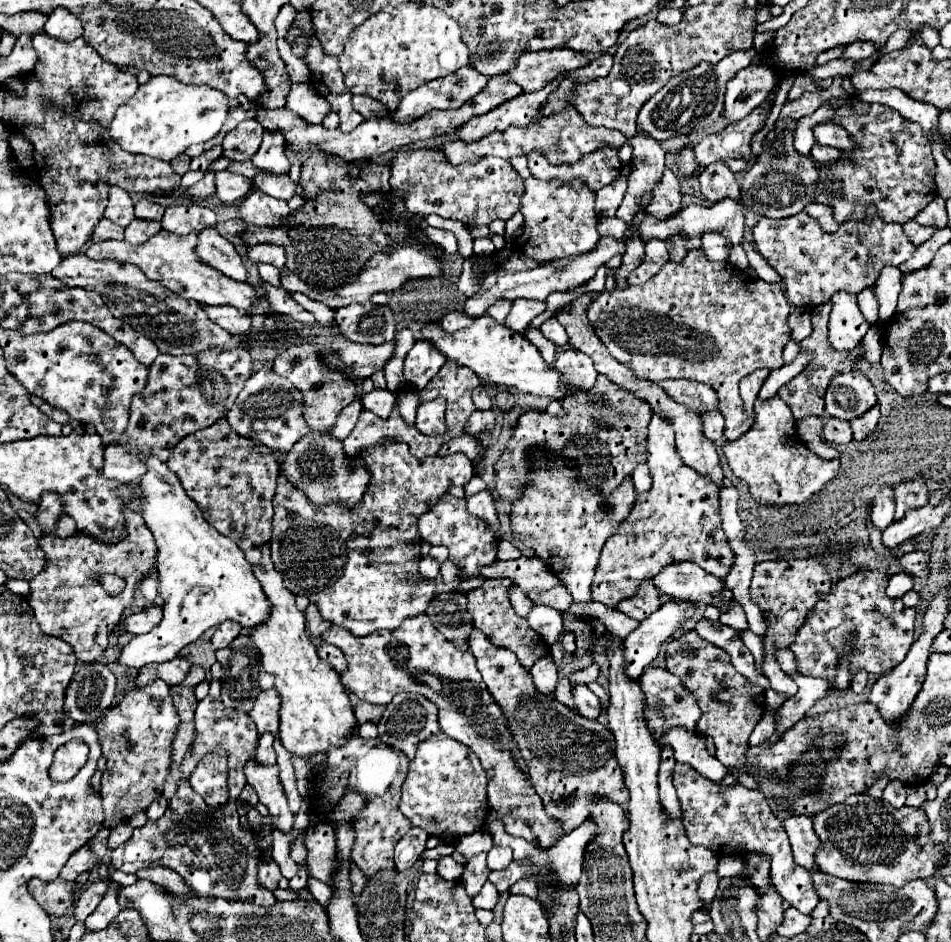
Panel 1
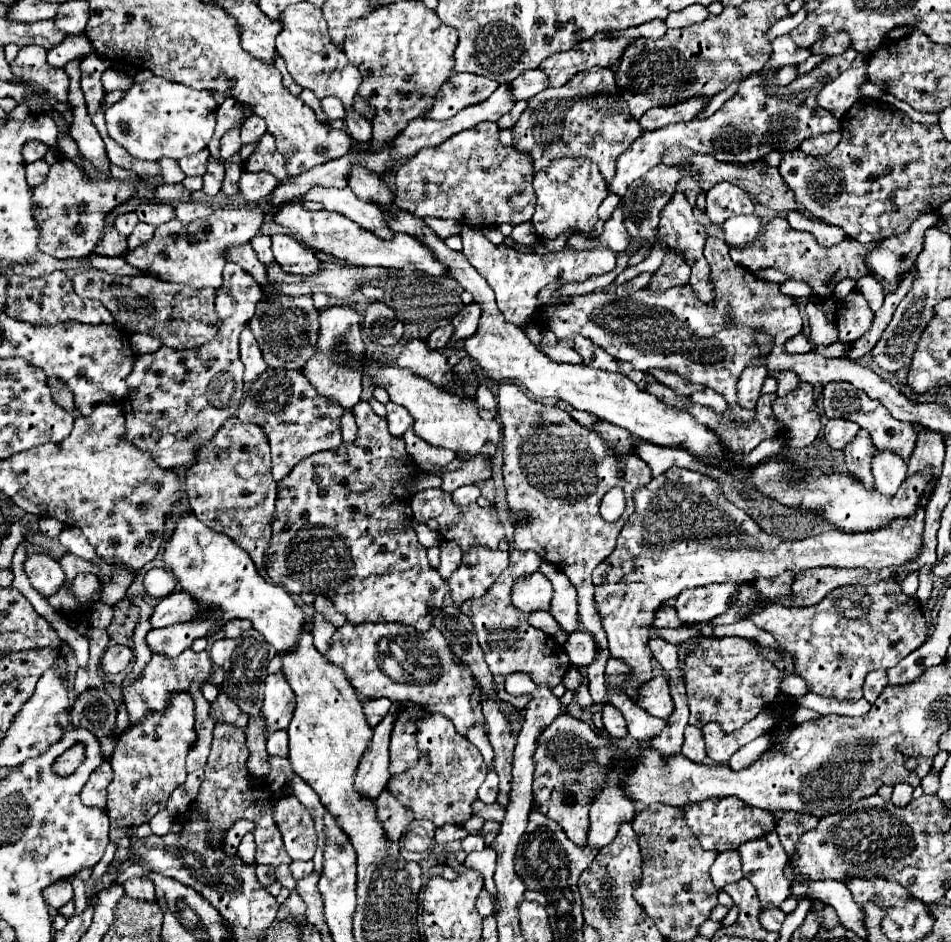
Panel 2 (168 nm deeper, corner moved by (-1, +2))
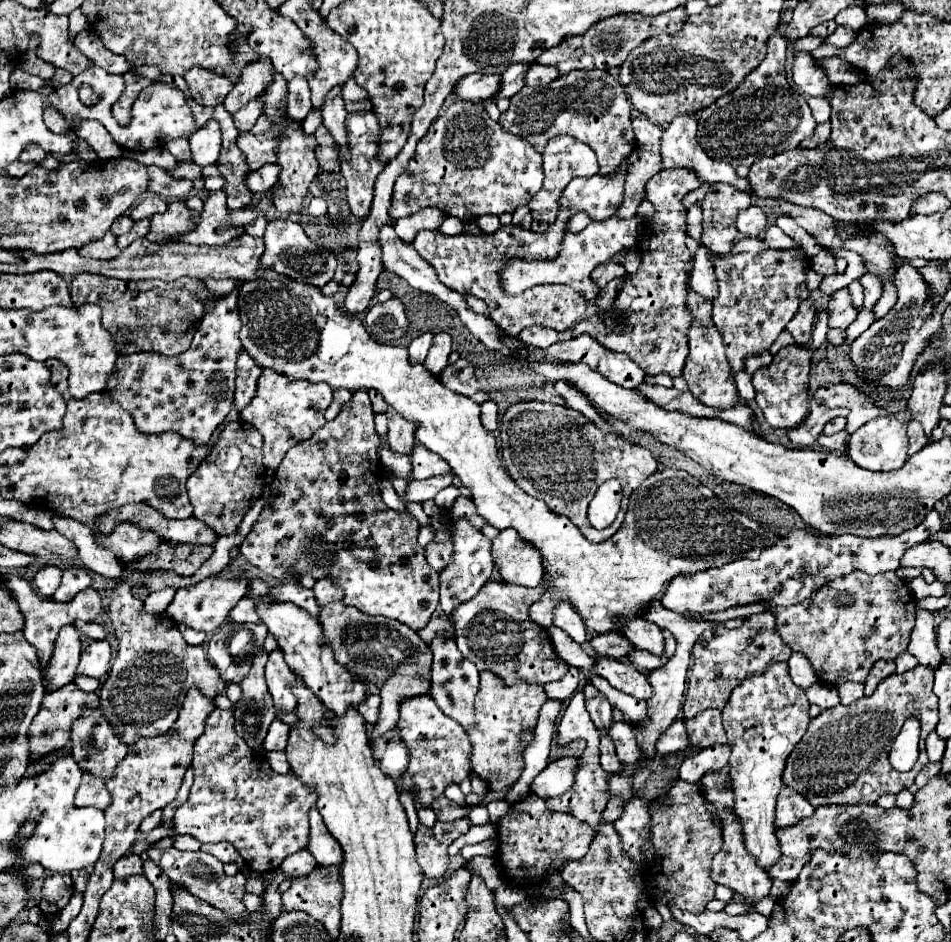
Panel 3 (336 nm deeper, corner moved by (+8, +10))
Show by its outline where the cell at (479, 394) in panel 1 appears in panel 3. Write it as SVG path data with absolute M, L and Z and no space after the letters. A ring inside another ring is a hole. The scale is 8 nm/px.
M494 402L482 404L482 424L488 432L496 432L496 428L498 428L498 406Z

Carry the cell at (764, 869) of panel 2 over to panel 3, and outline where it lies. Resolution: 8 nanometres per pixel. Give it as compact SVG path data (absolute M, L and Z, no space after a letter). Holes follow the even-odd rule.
M772 662L772 666L768 666L768 670L764 672L748 674L748 678L740 682L740 686L736 686L728 704L722 710L724 728L728 734L728 746L732 748L732 756L728 764L732 766L730 778L732 778L734 796L736 796L736 814L742 820L746 850L748 854L756 858L758 866L762 866L764 870L768 870L768 866L772 866L780 858L780 846L776 840L776 826L774 826L774 806L776 806L776 796L780 788L784 786L782 772L784 772L788 754L794 750L794 746L800 742L800 738L804 736L808 728L808 722L810 722L808 708L810 708L810 702L804 690L792 682L788 674L788 664Z

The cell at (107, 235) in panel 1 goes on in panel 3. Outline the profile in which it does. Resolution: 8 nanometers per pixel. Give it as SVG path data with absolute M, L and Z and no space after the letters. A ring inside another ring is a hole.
M108 232L104 238L90 242L88 246L82 246L78 250L86 258L96 258L96 260L112 260L120 256L120 248L116 246L116 238Z

